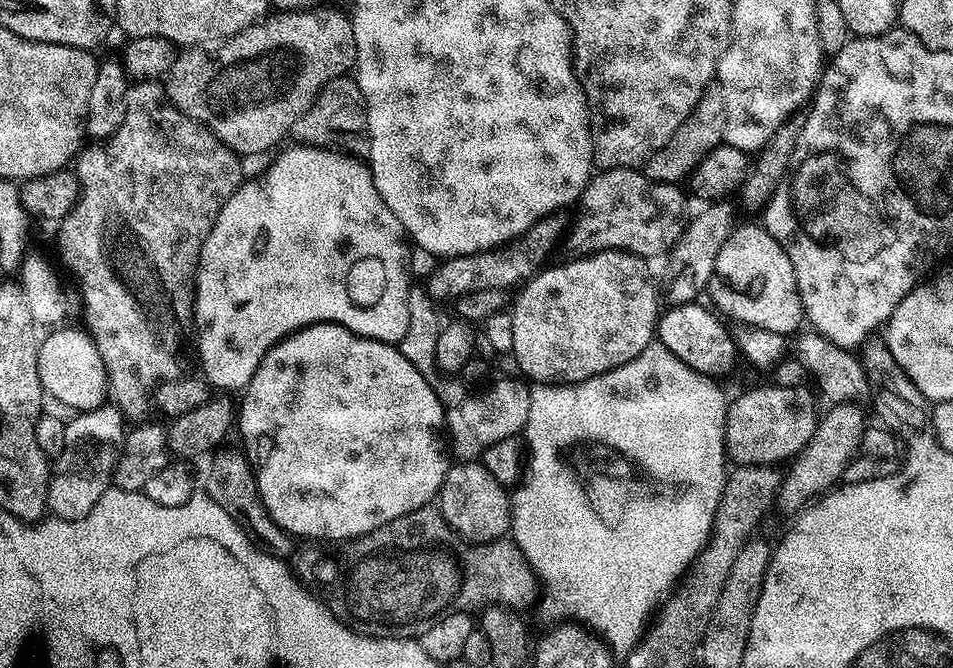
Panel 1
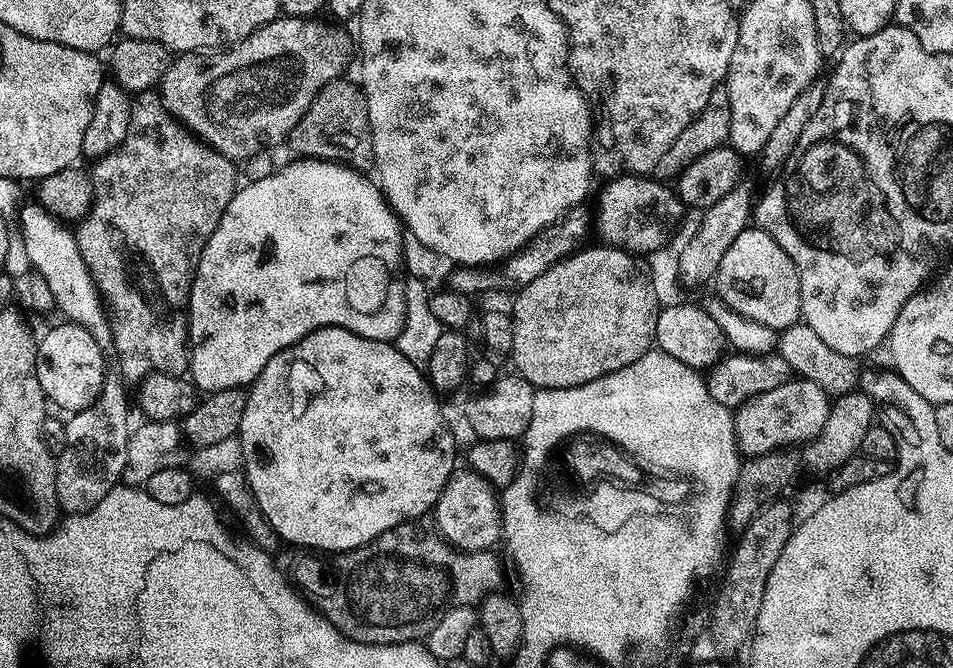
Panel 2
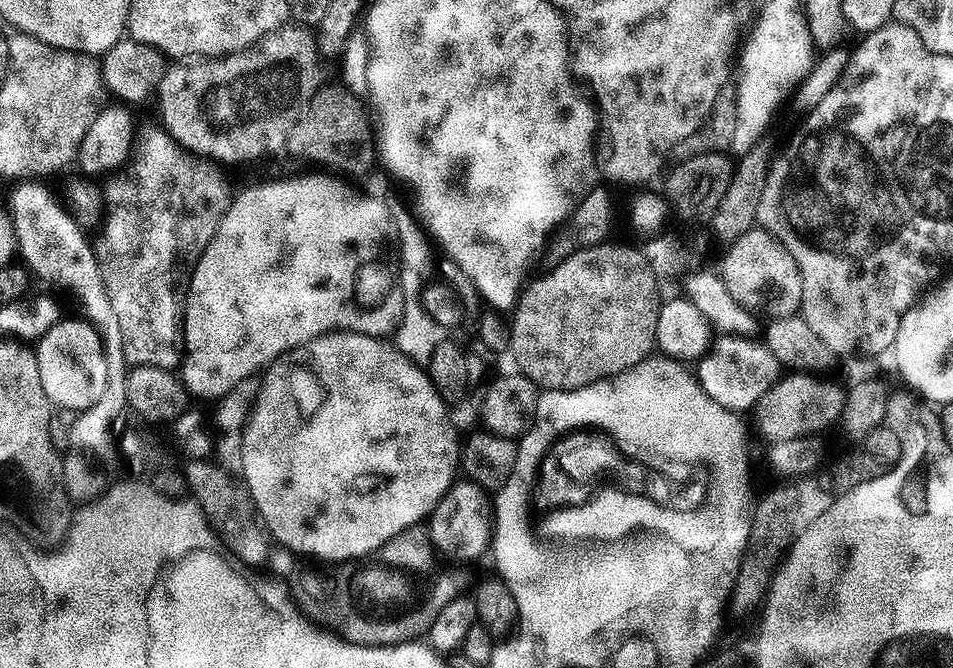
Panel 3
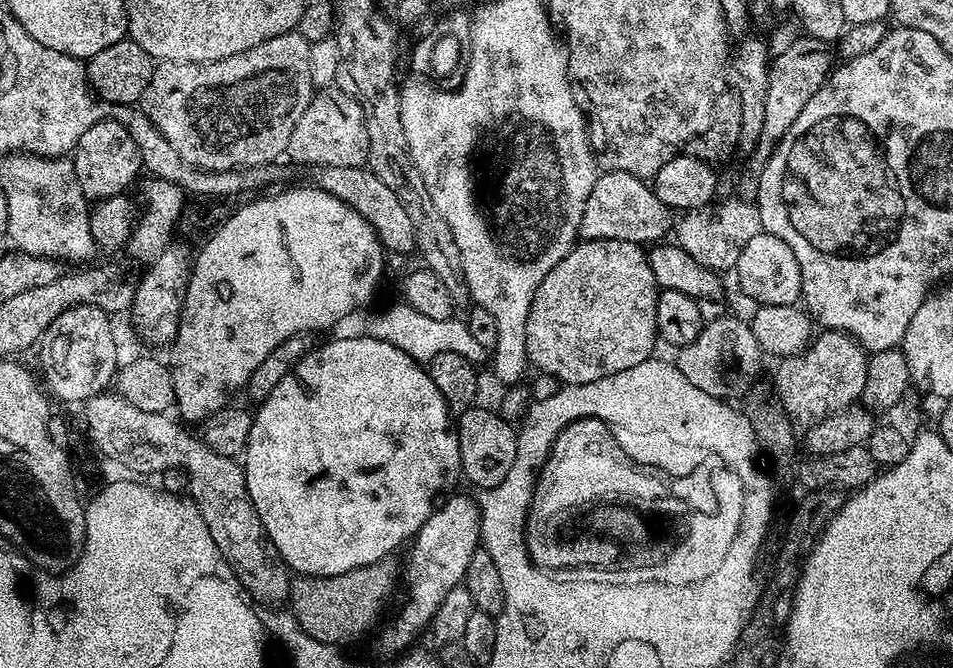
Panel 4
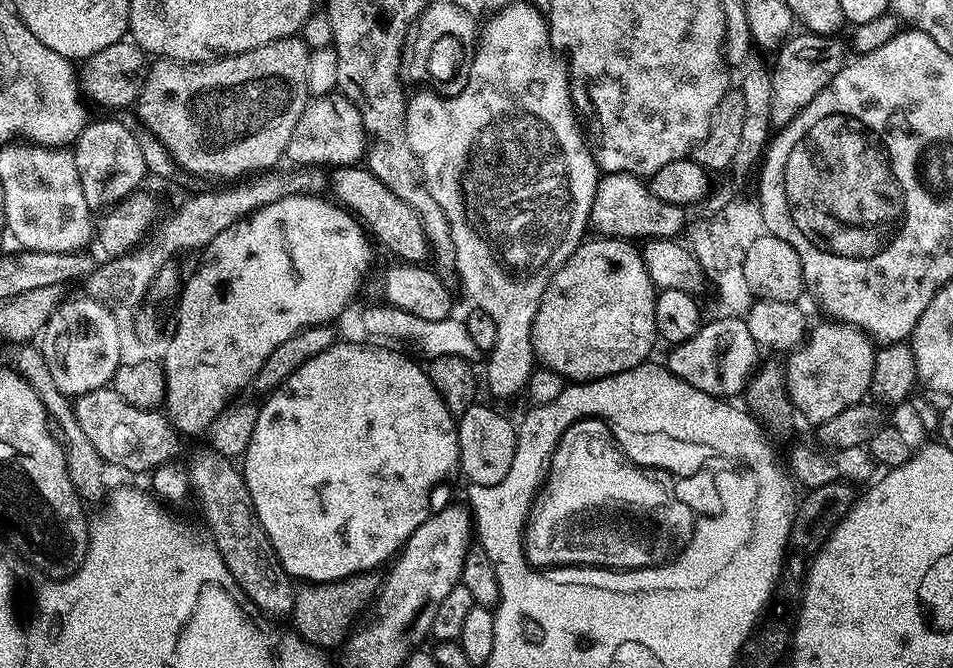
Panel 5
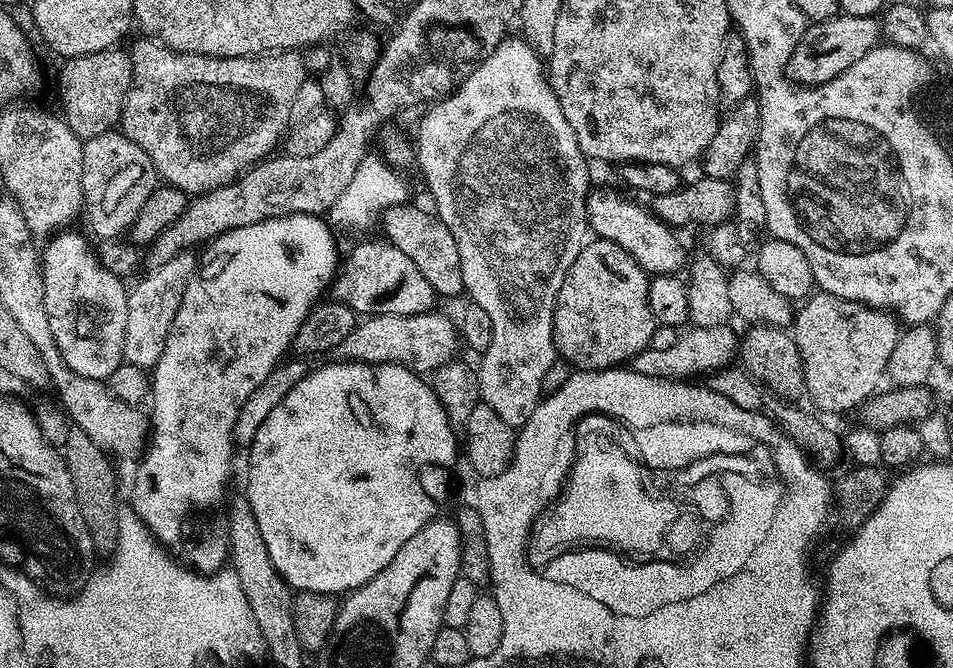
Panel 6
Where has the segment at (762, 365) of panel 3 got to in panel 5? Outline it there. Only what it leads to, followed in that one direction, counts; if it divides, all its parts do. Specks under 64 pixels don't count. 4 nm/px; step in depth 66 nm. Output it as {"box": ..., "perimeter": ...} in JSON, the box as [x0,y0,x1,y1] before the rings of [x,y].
{"box":[666,316,758,398],"perimeter":[[[724,316],[710,322],[705,321],[698,334],[675,345],[670,351],[666,367],[676,377],[689,382],[695,389],[721,398],[737,397],[747,387],[748,379],[758,362],[758,345],[743,317]]]}

